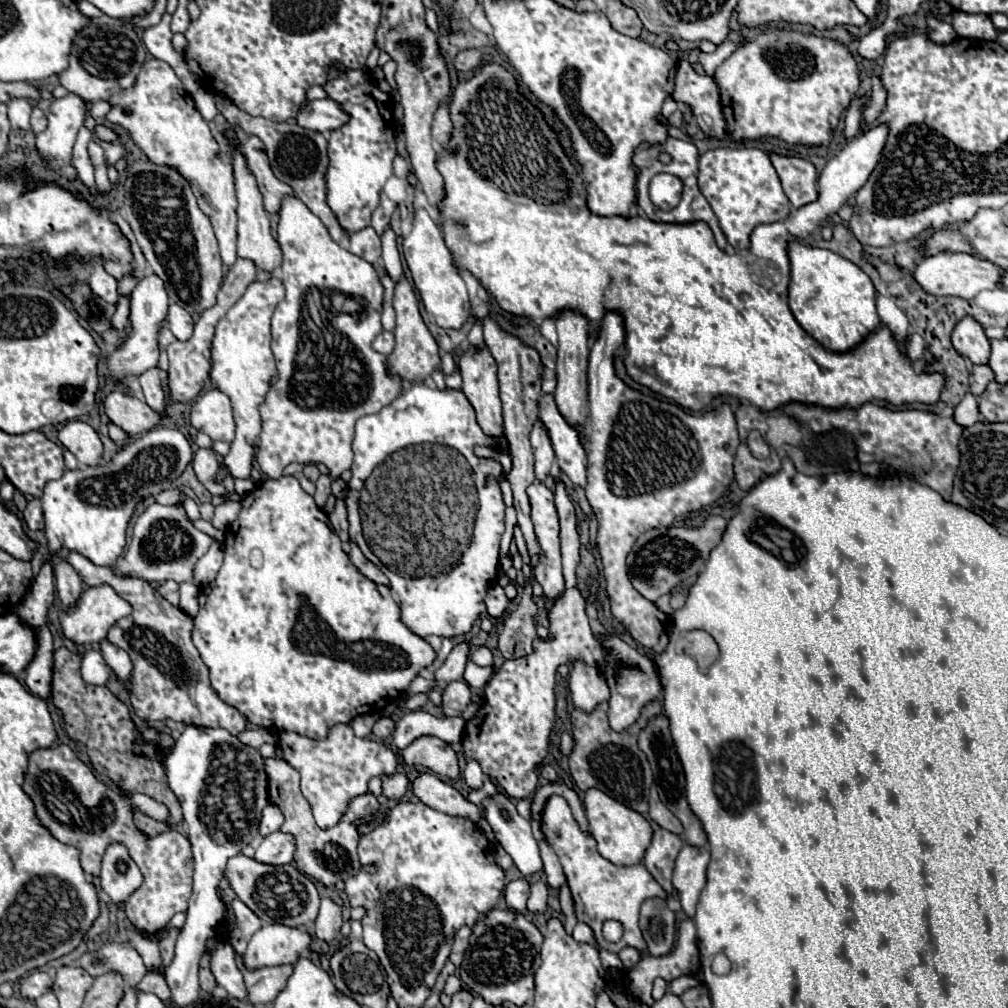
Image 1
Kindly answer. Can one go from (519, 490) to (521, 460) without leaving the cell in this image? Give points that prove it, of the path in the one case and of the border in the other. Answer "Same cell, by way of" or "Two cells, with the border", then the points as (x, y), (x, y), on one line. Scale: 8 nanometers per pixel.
Same cell, by way of (518, 475)

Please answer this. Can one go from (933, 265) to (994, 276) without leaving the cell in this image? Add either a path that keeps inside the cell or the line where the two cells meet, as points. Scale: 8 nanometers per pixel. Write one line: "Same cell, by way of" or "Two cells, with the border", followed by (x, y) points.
Same cell, by way of (959, 269)

